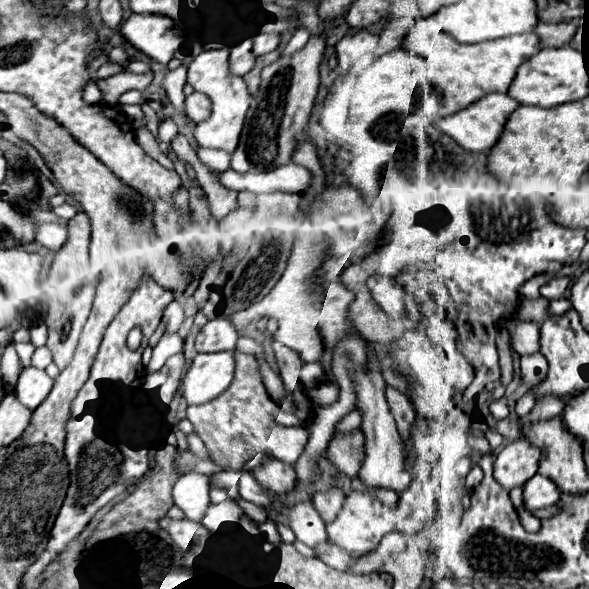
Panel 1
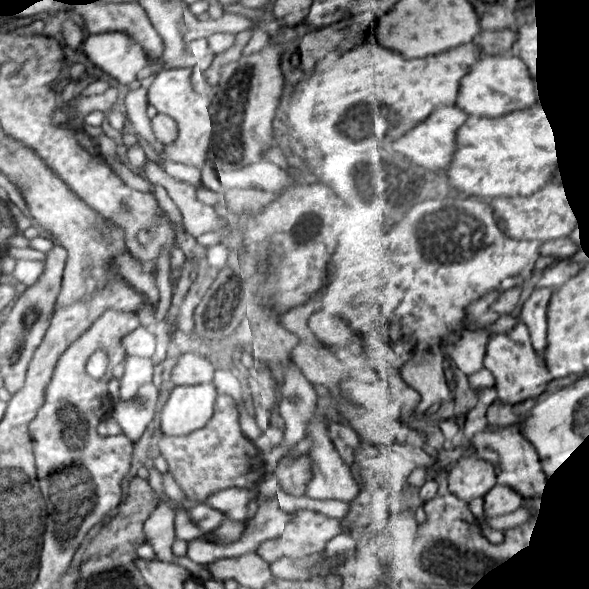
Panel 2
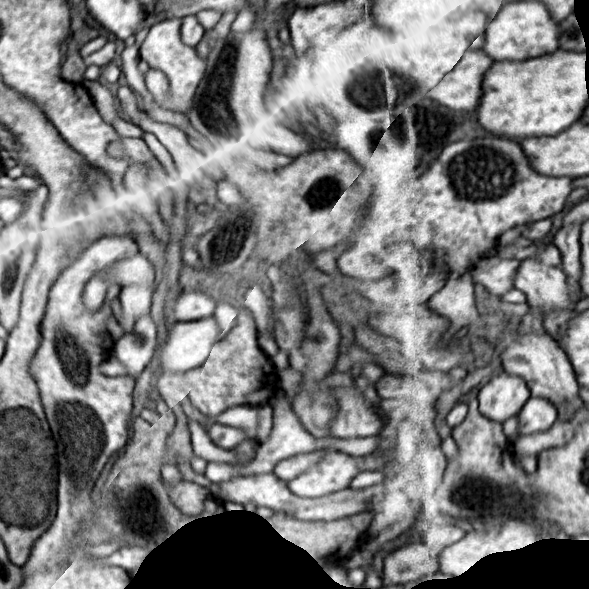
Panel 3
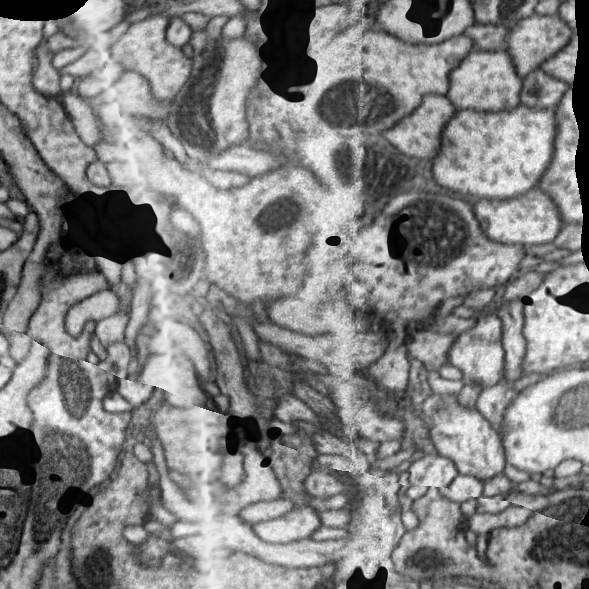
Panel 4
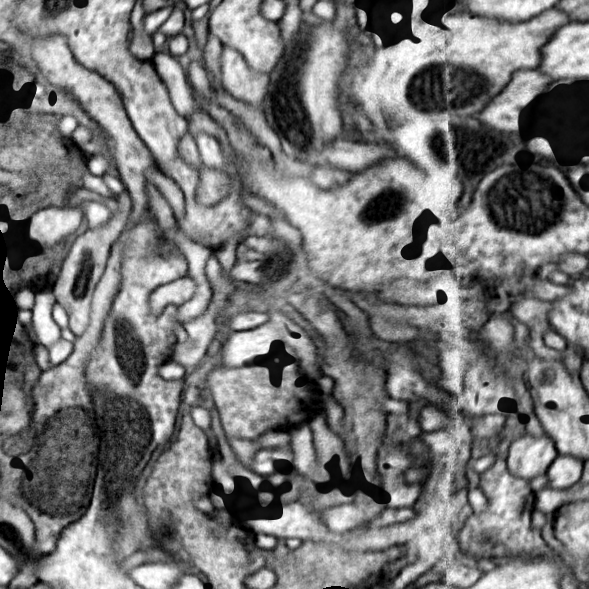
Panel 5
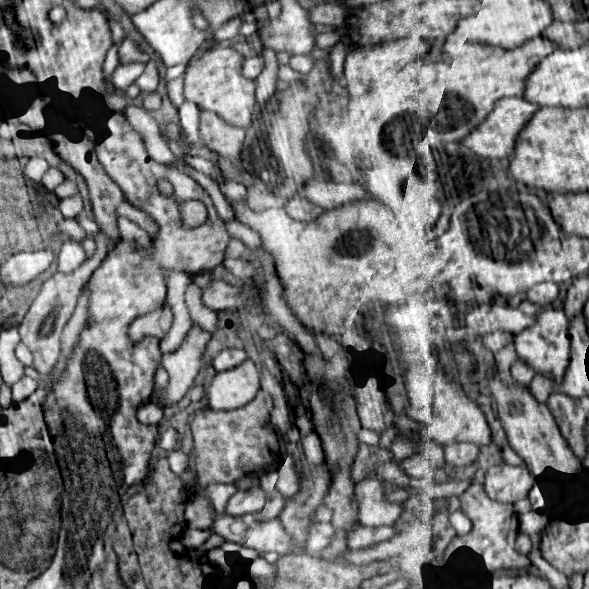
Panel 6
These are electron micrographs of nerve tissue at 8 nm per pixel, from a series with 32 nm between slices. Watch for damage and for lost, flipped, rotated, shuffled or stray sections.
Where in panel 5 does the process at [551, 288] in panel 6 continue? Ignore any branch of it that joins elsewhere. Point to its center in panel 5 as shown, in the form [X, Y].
[574, 265]

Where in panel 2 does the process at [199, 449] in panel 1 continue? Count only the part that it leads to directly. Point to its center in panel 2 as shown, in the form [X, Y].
[171, 487]

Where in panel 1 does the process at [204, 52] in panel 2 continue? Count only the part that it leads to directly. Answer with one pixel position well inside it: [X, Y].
[242, 62]

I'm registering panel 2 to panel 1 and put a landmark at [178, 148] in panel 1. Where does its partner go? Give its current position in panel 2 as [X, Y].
[147, 167]

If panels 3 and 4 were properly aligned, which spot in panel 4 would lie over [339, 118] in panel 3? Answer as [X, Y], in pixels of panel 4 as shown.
[305, 133]

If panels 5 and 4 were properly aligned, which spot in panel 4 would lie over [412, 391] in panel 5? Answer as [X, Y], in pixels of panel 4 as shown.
[302, 418]

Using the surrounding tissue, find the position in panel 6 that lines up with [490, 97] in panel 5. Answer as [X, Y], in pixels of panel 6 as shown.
[471, 124]

